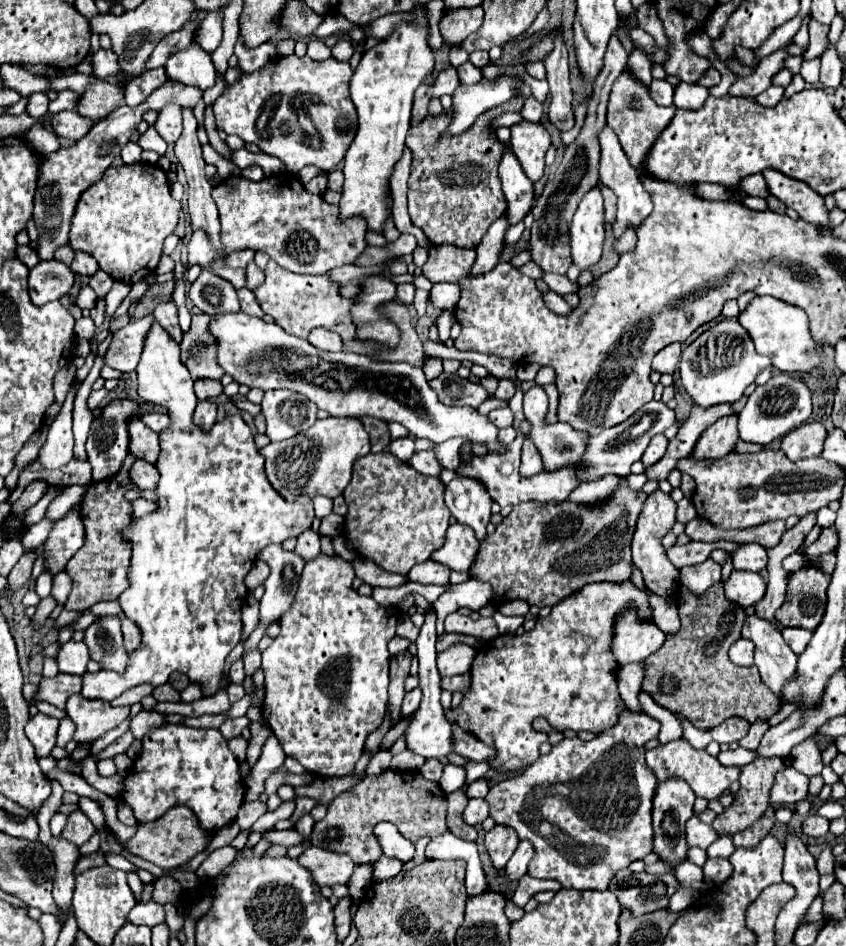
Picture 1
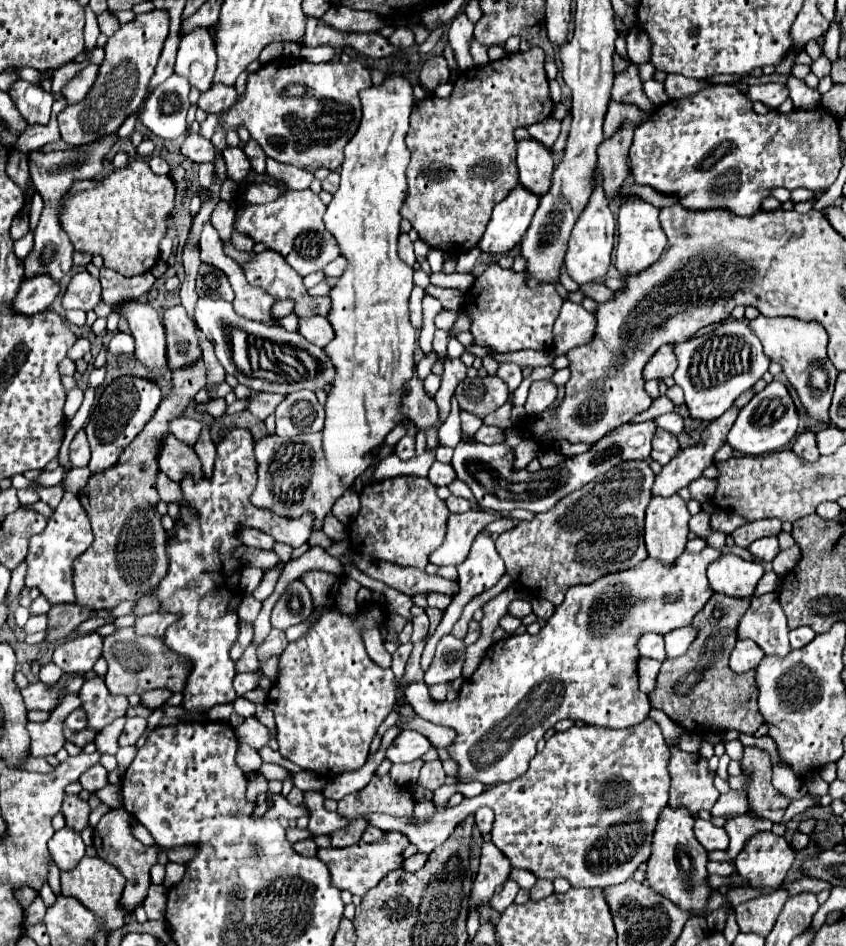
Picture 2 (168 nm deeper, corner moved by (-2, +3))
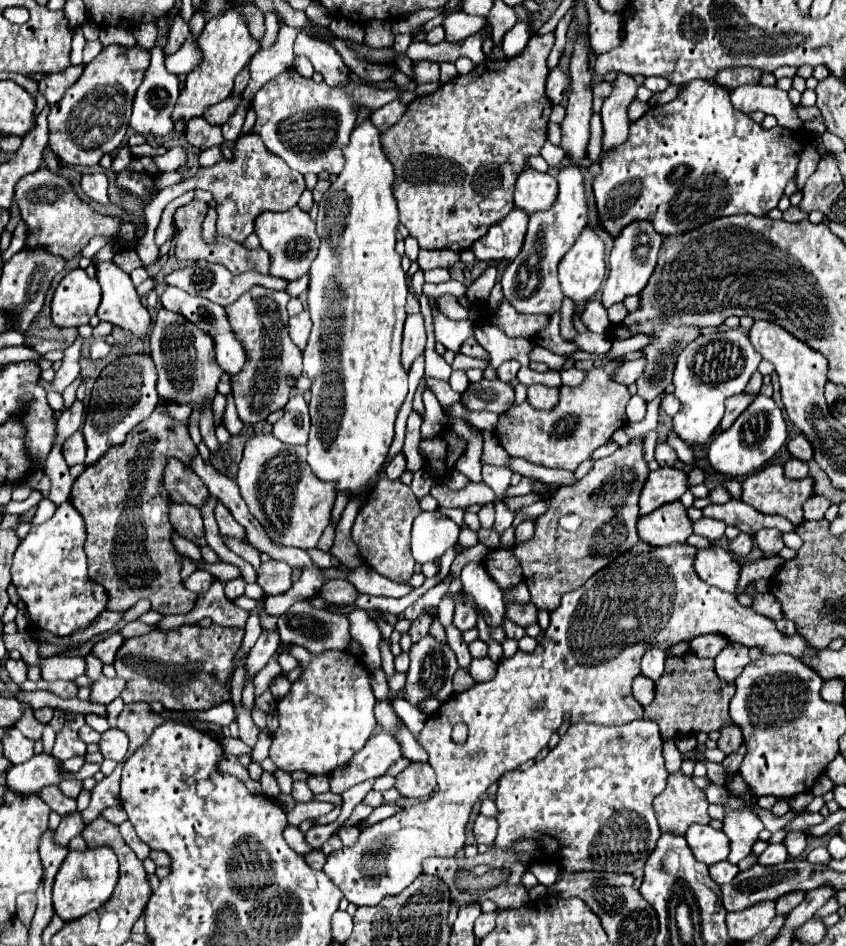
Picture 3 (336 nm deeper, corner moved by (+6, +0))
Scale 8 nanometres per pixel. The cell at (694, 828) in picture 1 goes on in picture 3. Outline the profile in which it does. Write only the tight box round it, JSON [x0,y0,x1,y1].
[685,824,729,864]

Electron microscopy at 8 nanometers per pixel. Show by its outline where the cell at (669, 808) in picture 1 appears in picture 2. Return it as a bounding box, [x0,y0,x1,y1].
[647,805,711,913]

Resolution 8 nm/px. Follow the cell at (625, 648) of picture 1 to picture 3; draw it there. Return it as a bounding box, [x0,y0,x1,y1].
[641,648,665,680]

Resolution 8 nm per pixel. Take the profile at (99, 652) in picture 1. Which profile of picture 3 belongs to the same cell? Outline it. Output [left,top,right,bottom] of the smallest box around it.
[115,624,243,710]

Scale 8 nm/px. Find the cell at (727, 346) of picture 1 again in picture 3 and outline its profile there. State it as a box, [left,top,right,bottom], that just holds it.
[673,330,761,446]

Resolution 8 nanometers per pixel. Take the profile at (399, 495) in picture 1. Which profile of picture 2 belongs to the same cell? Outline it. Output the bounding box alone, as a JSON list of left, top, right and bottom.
[349,475,451,569]

